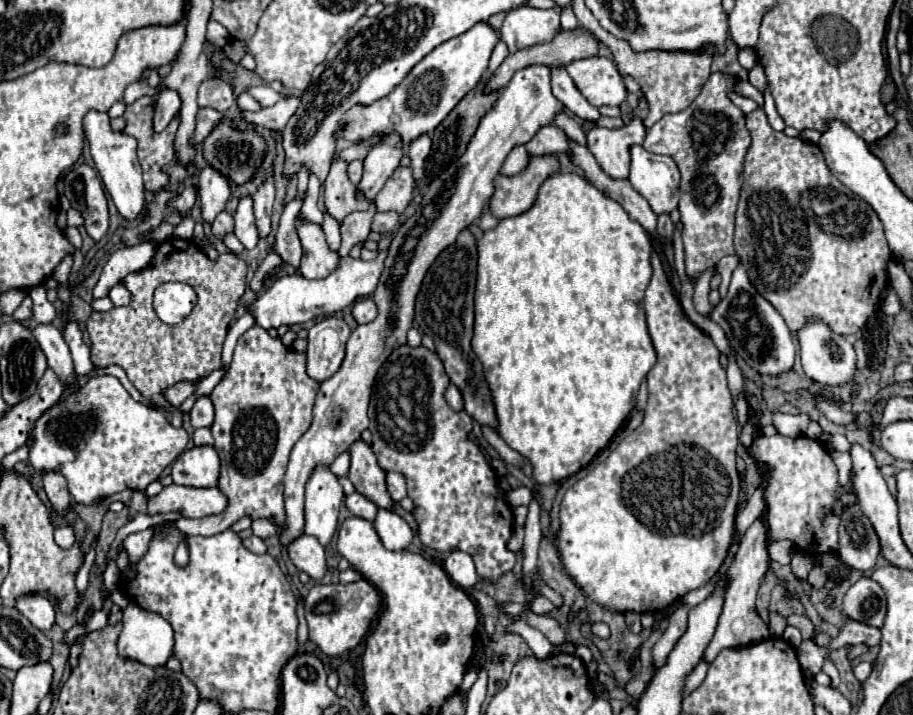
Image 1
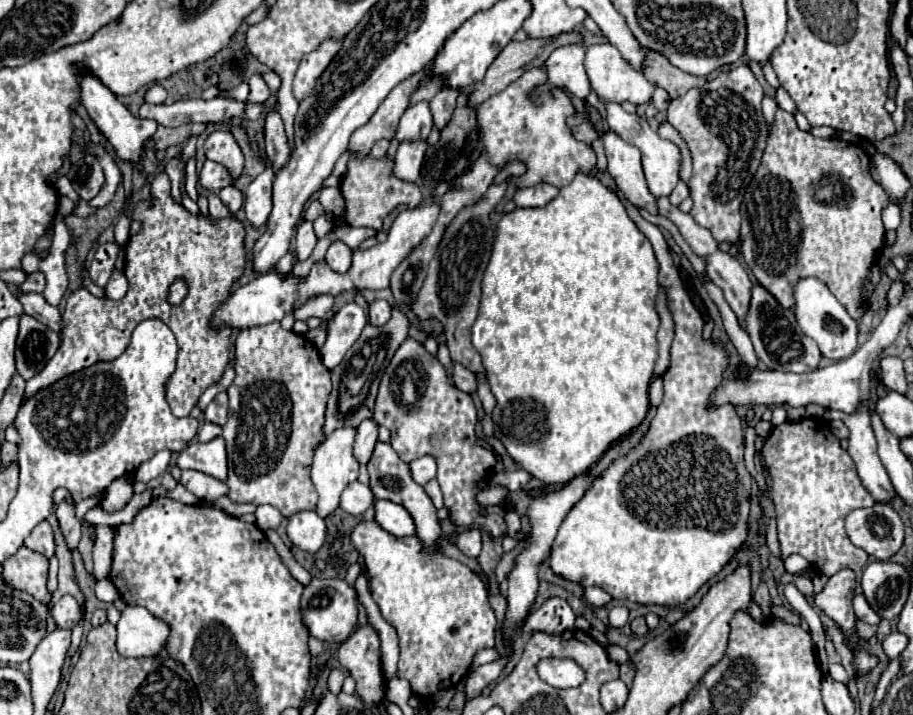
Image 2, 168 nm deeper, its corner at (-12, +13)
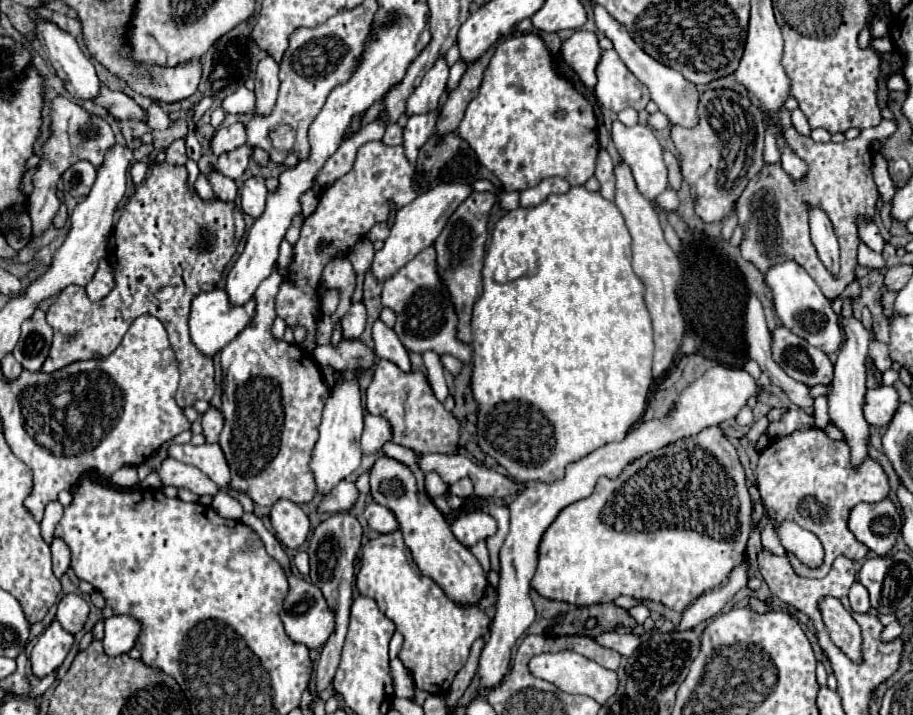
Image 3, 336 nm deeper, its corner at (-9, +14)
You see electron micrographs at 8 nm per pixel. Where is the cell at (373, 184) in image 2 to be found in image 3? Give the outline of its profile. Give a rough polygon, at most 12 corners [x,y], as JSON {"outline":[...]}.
{"outline":[[366,142],[292,244],[276,316],[316,348],[324,266],[416,198],[402,146]]}

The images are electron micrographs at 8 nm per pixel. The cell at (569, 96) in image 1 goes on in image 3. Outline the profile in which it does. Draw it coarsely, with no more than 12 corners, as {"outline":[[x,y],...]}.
{"outline":[[616,120],[612,140],[644,198],[668,188],[652,128]]}

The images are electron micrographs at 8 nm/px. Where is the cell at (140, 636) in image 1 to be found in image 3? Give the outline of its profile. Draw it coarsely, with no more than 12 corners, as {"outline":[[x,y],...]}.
{"outline":[[132,616],[104,622],[104,652],[126,654],[134,648],[140,624]]}

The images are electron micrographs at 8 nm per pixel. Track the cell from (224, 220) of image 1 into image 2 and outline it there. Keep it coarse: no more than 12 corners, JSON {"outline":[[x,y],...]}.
{"outline":[[223,187],[219,199],[235,215],[243,205],[237,187]]}

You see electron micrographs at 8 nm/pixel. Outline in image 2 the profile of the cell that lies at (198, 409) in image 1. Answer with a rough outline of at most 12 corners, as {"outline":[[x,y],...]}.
{"outline":[[219,393],[205,409],[205,419],[217,425],[227,421],[227,395]]}

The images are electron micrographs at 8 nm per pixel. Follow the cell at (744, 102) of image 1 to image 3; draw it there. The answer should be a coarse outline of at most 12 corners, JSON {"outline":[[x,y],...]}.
{"outline":[[778,128],[766,130],[764,162],[776,164],[780,152],[776,146]]}

